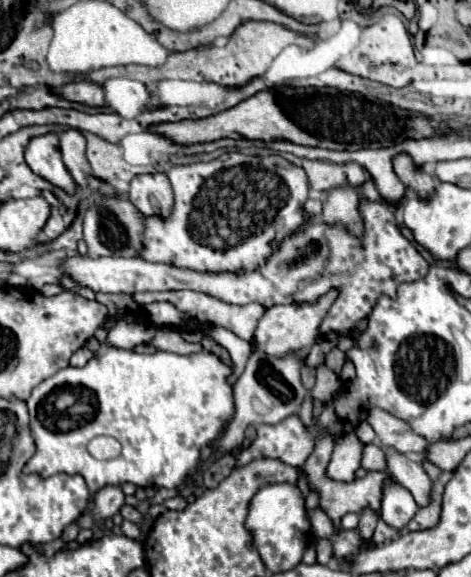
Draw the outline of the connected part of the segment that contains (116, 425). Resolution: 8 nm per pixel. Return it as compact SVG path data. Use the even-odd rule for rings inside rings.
M105 347L101 349L97 355L93 355L93 359L87 361L85 367L65 367L59 369L55 375L43 379L31 393L31 397L27 399L27 409L29 409L29 427L31 427L31 435L35 441L35 453L31 455L31 459L25 463L23 473L37 473L39 477L47 479L51 475L57 473L67 473L67 475L81 475L87 481L87 487L91 491L91 495L95 495L99 489L103 489L105 485L117 485L121 487L123 483L133 483L139 487L167 487L173 489L177 485L181 485L185 481L185 477L189 473L197 471L197 463L199 463L199 451L201 447L213 443L221 431L225 429L225 425L233 419L235 407L233 407L233 391L227 385L227 375L231 373L231 367L223 365L215 355L211 353L193 353L193 355L177 355L177 353L167 353L167 351L155 351L155 353L137 353L133 349L119 349L119 347ZM99 435L113 435L119 443L121 443L121 455L109 461L97 461L87 453L87 443Z

